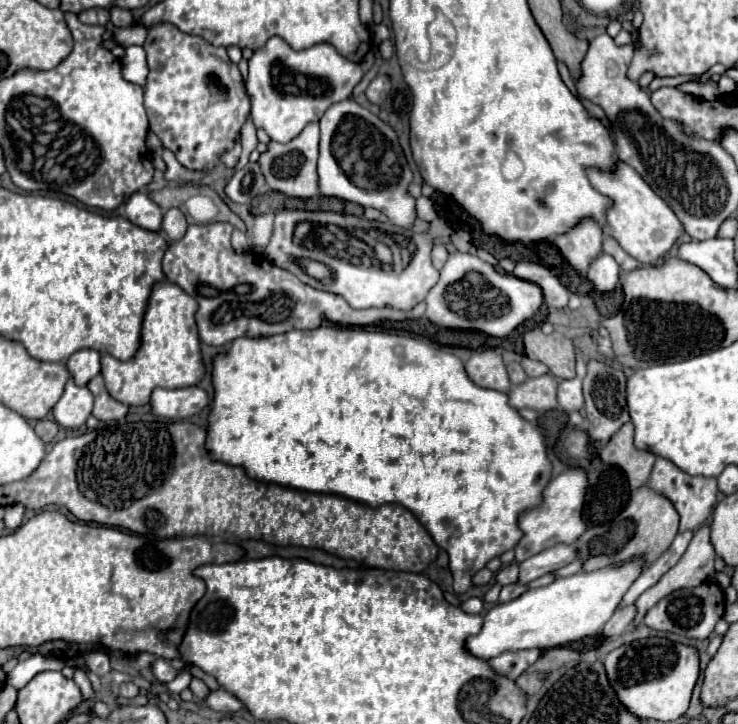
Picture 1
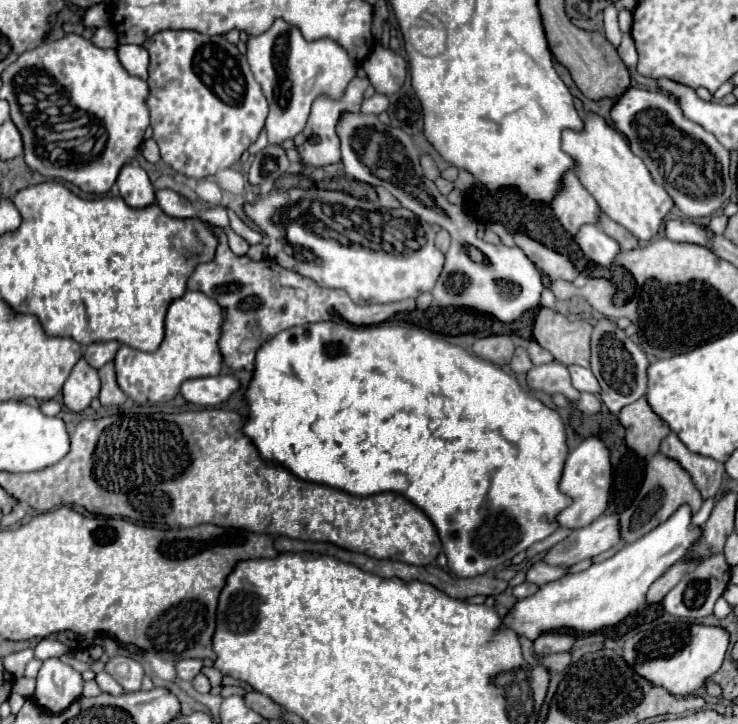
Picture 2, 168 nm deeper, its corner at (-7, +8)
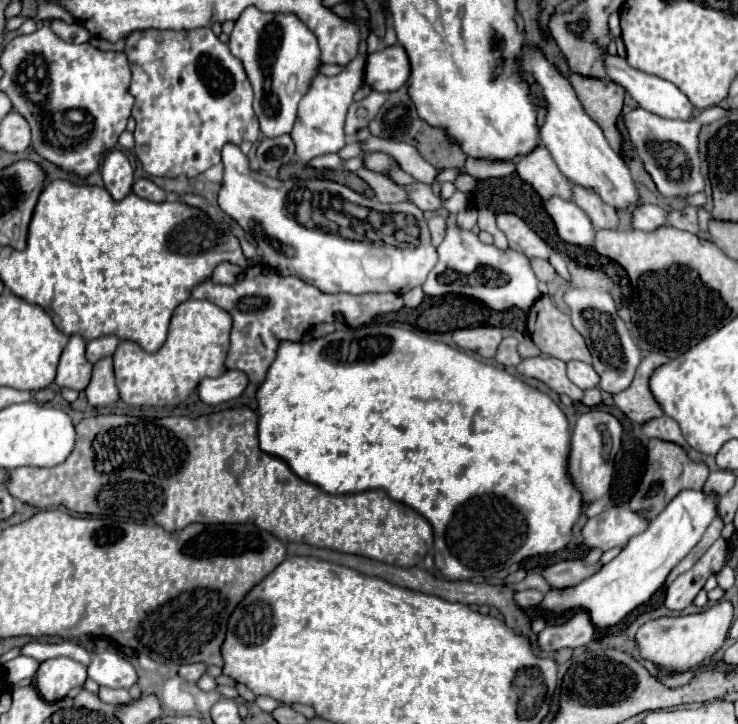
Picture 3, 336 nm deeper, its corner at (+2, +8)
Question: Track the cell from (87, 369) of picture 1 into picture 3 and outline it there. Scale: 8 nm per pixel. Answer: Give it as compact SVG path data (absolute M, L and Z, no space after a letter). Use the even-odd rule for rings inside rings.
M115 336L95 338L95 340L87 342L87 352L85 352L85 356L87 356L87 360L89 360L91 364L95 364L97 360L101 360L101 358L105 358L105 356L113 356L117 344L119 344L119 340L117 340Z

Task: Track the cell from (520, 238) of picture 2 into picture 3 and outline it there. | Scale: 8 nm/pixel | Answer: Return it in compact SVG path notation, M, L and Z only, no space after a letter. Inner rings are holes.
M499 214L497 226L501 232L505 232L509 240L509 248L523 252L527 258L543 258L549 260L551 250L549 246L515 214Z

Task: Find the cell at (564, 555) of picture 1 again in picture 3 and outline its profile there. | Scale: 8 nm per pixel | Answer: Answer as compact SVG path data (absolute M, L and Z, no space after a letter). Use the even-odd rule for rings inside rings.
M611 506L603 510L599 516L589 518L581 528L583 546L593 550L609 550L627 544L631 536L637 536L647 528L647 520L625 506Z

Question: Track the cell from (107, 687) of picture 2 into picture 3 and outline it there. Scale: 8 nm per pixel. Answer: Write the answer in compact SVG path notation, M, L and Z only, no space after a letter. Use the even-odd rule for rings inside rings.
M107 686L99 688L99 698L107 704L127 704L127 702L131 702L131 696L129 696L127 690L115 690L115 688L107 688Z

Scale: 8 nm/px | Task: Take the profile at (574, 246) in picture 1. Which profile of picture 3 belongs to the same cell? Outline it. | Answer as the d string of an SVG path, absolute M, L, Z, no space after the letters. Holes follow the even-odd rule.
M539 146L535 148L535 152L523 156L517 162L517 174L521 180L531 184L543 200L549 200L553 196L573 200L573 184L561 174L545 146Z

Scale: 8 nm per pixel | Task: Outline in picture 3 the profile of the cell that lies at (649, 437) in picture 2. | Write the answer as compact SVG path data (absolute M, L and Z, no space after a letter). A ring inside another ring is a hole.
M663 354L645 356L637 368L637 374L635 374L635 380L631 382L631 386L613 396L615 406L631 420L633 426L643 426L649 420L659 418L663 414L659 404L655 402L655 398L649 392L649 376L657 366L661 366L665 362L669 362L669 358Z

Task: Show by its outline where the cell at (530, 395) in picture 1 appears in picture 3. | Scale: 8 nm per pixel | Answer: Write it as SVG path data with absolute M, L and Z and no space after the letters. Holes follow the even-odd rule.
M535 356L535 358L521 360L521 364L517 366L517 372L521 376L545 382L551 390L555 390L557 394L567 394L573 402L581 400L581 396L583 396L583 390L575 388L575 384L571 384L571 380L567 380L565 362L561 362L557 358Z

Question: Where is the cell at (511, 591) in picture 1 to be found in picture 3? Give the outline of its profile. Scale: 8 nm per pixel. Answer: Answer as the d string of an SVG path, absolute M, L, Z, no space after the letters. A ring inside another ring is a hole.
M523 590L523 592L515 592L513 600L515 604L519 604L521 608L531 608L531 606L537 606L543 598L543 592L539 590Z

